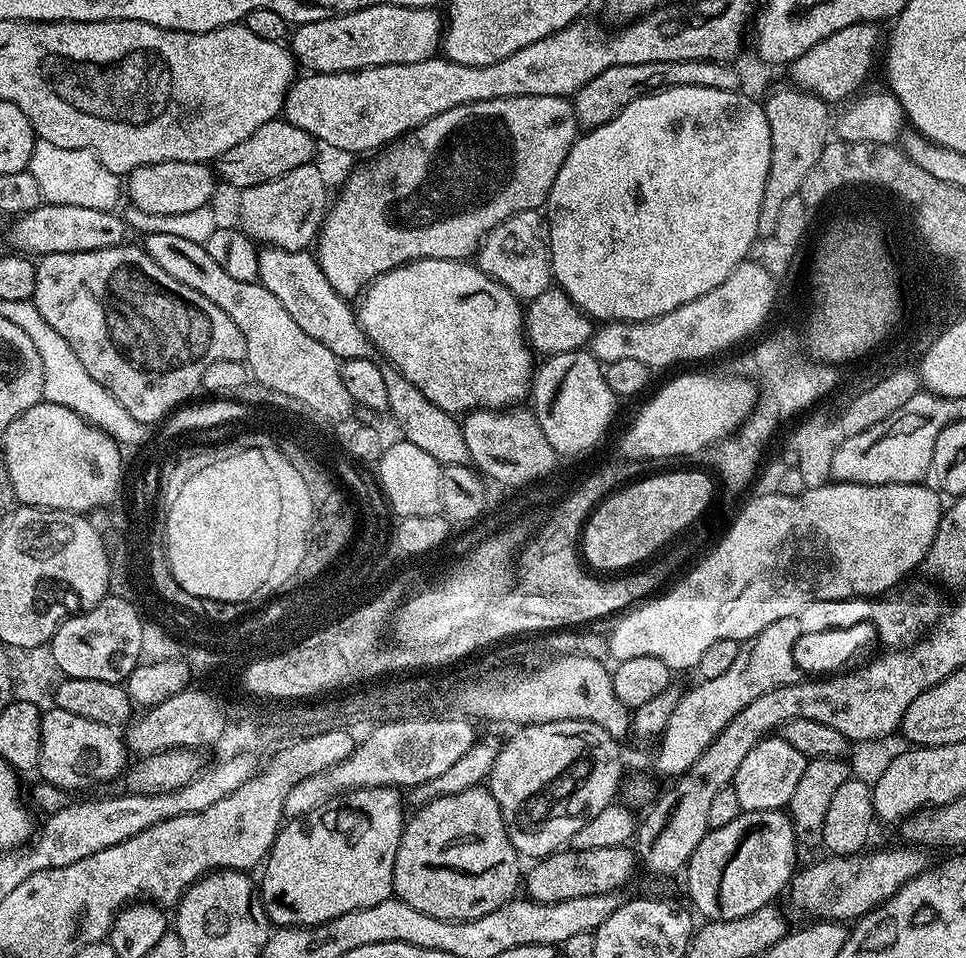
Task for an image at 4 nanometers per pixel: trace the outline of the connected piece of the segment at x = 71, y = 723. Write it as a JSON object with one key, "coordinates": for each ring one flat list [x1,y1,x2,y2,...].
{"coordinates":[[55,706,41,715,40,725,42,738,38,773,45,784,54,784,69,794,75,794,83,788,96,788,111,780,119,781,129,767,130,753,115,727,88,721]]}

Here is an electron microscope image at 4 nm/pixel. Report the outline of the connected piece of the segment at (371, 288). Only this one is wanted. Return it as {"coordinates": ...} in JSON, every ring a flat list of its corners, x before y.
{"coordinates":[[414,260,411,264,403,264,400,268,387,272,385,276,378,277,364,289,358,303,360,328,372,341,373,349,377,353,384,352,387,363,398,369,407,380,414,382,414,386,418,386,418,390,422,390,422,394,426,394,426,398,430,398,430,402,434,402,442,410,453,414,467,414,477,408,508,410,519,405,516,404,519,400,529,399,534,383,534,352,526,343,526,312,522,307,522,301,505,284,499,284,491,276,486,275,475,263,463,260]]}

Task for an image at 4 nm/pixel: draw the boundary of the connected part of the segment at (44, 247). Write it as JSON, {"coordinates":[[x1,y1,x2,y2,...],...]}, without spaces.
{"coordinates":[[41,203,34,211,17,217,10,230,10,242,15,251,28,256,50,253,80,253,86,250,113,248,126,239,127,223,115,211,104,211,81,206]]}

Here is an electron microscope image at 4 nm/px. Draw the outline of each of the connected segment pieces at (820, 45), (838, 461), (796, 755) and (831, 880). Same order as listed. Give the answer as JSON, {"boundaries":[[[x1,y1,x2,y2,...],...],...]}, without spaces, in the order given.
{"boundaries":[[[872,22,846,26,830,38,822,38,806,54,802,54,790,65,792,71,791,83,804,92,811,92,820,100,833,102,832,100,844,100,857,95,856,87,868,76,872,68,872,55,876,52,876,28]],[[891,418,881,419,879,424,871,428,865,428,860,433,847,435,840,448,836,449,833,458,832,477,833,481,856,484,918,484,931,473,932,465,928,463,928,452,921,448,914,449,914,454,908,452,908,440,904,437,908,432,905,424,895,424]],[[773,734,758,740,754,750,742,758,742,766,734,774,731,790,737,796,741,809,746,812,775,812,791,805,794,790,802,782,809,759,786,742,783,735]],[[916,846,903,847,884,848,881,852,868,850,854,856,829,855,828,860,820,860,809,868,801,867,793,875,786,897,808,918,819,918,824,922,855,922,887,902,903,884,928,871,927,851]]]}

